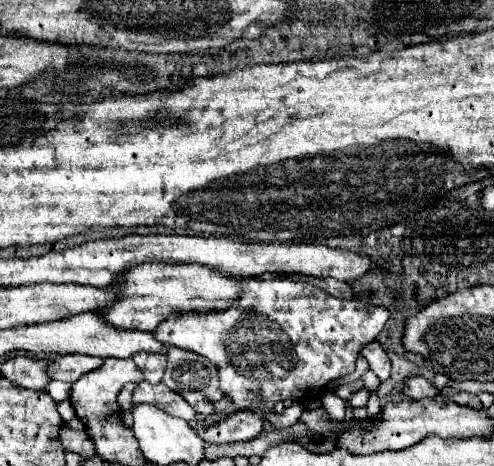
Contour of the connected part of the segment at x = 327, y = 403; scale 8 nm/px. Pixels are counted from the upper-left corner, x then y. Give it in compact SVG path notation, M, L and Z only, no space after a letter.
M324 394L322 398L322 406L326 410L326 414L330 418L334 418L334 422L342 422L344 420L344 410L346 410L346 404L342 398L338 398L336 394Z

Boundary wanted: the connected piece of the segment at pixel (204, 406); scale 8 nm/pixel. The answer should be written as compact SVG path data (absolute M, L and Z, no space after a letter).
M168 346L168 368L164 382L170 390L180 392L184 400L200 414L208 416L214 404L224 396L220 390L218 368L200 354Z

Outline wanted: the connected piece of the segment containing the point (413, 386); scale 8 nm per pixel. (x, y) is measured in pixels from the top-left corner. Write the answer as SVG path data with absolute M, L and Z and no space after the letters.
M412 376L404 382L404 394L410 396L412 400L422 400L438 394L438 388L432 386L424 376Z

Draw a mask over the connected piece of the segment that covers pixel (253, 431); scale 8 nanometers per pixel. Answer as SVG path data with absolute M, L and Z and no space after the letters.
M240 410L210 428L198 428L198 436L210 444L246 442L256 438L264 428L264 418L254 410Z

